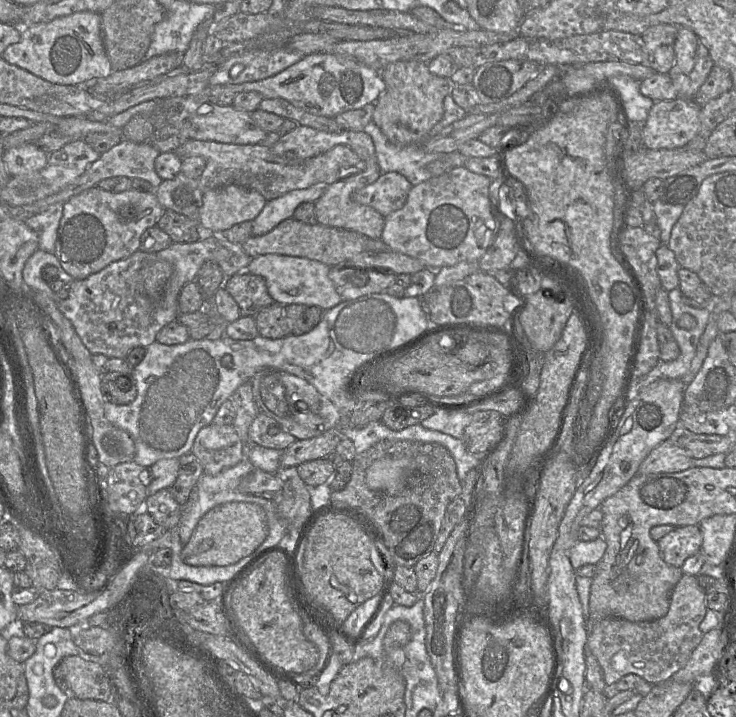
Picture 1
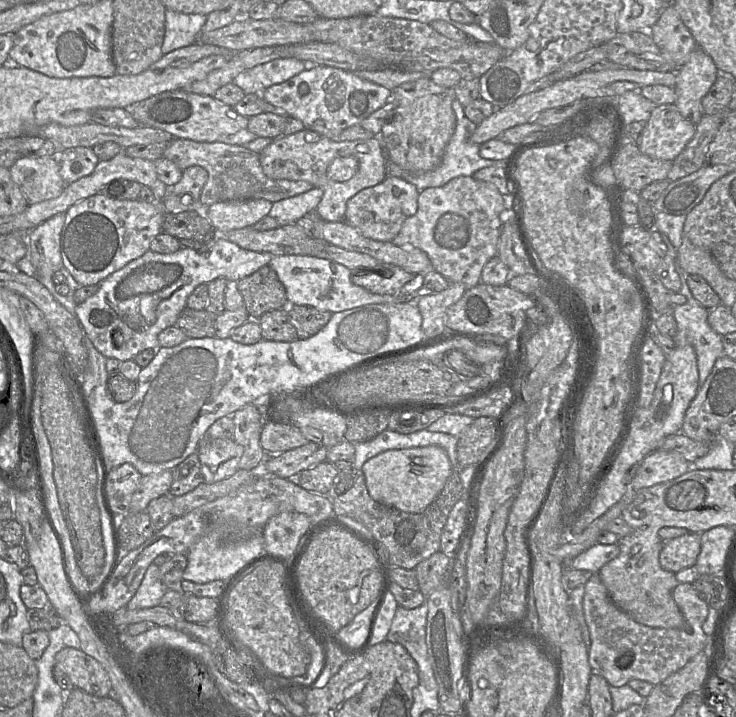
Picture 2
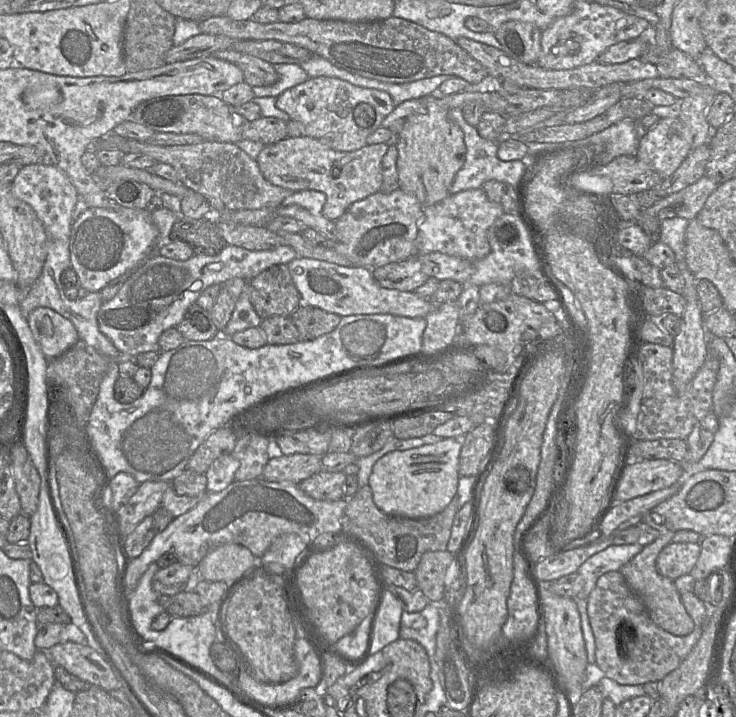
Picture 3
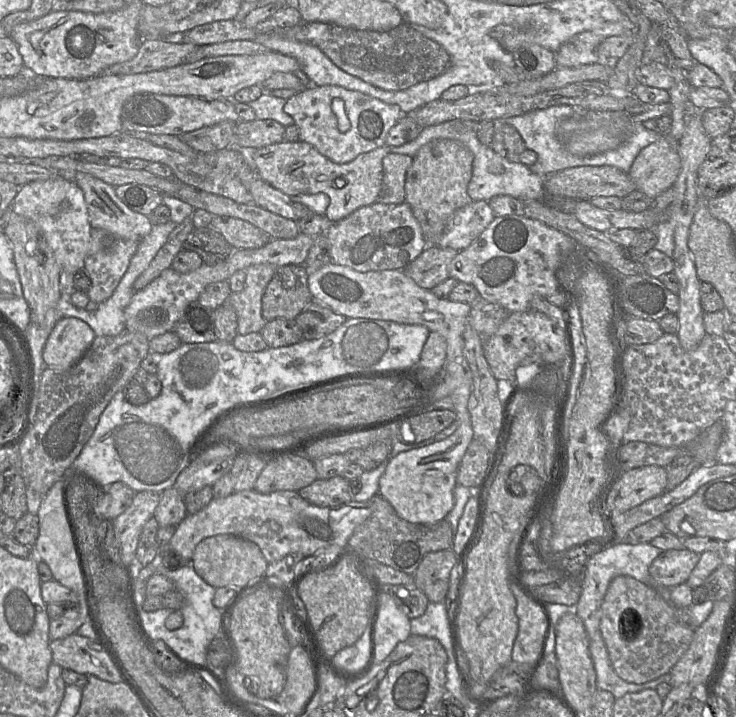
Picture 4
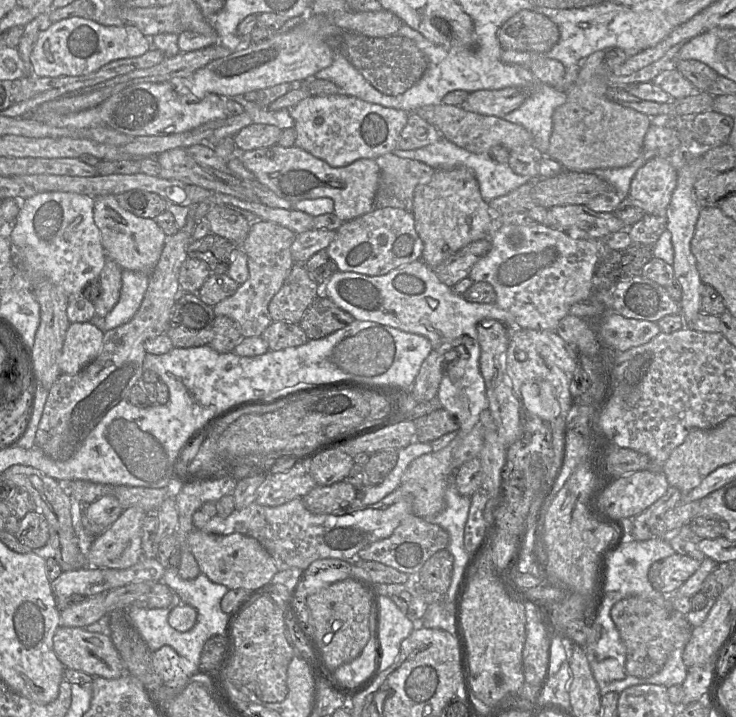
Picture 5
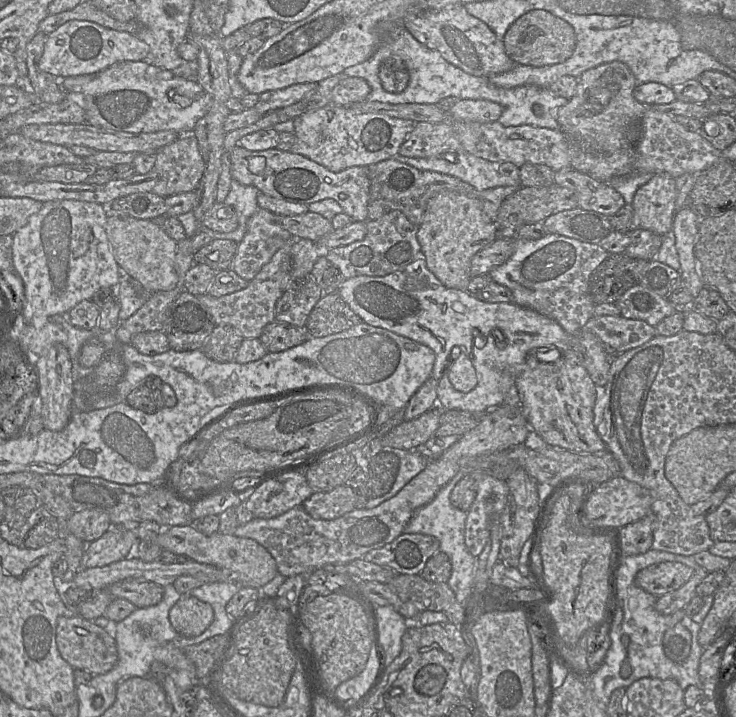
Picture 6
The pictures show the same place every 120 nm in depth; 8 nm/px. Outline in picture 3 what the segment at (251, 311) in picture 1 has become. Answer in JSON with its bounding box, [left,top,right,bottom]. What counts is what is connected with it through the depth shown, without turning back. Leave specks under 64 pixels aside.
[248,264,301,318]

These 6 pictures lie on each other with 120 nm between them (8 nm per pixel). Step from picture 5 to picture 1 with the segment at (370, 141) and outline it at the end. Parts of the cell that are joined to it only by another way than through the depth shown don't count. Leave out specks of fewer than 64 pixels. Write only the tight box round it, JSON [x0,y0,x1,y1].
[221,52,385,118]

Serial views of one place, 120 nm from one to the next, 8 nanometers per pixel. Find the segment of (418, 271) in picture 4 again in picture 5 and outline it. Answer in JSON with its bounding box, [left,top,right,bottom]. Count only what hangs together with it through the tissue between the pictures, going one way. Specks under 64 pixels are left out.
[432,238,491,287]

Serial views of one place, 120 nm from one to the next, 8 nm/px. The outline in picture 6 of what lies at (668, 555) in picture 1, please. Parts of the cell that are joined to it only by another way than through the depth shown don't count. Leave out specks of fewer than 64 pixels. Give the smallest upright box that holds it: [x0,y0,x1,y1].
[635,562,694,596]

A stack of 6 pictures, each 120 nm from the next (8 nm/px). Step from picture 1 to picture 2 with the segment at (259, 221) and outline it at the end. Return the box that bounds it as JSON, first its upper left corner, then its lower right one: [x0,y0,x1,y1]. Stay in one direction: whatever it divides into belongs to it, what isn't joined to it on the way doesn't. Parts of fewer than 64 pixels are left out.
[268,187,323,226]

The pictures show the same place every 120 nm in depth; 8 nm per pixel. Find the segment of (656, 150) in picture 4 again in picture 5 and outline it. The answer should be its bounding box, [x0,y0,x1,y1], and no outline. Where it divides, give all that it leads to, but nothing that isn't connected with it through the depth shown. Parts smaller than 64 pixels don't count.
[629,156,678,215]

